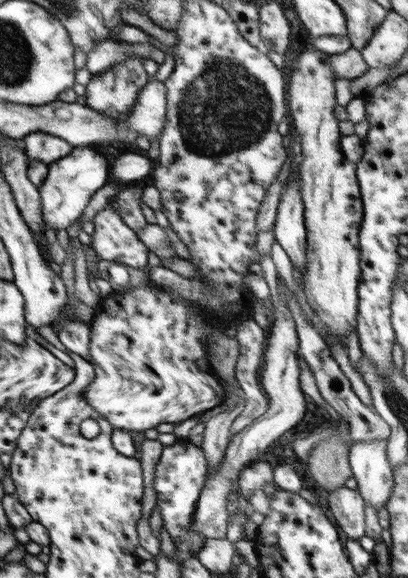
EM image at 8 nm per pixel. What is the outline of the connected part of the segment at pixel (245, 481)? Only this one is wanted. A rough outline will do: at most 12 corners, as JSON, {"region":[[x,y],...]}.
{"region":[[262,459],[248,462],[237,478],[239,494],[246,500],[252,490],[272,482],[271,466]]}

